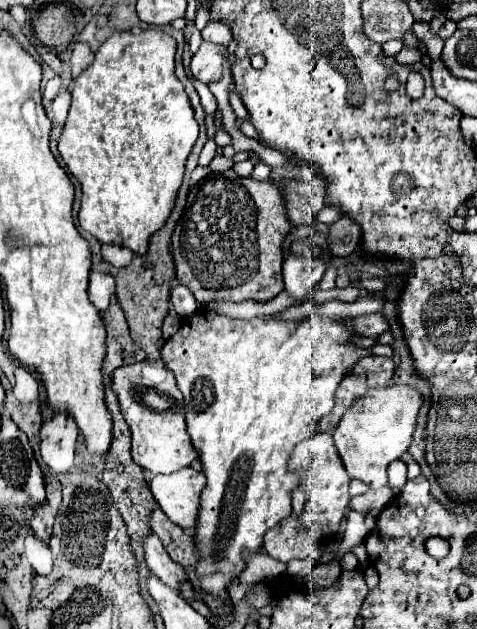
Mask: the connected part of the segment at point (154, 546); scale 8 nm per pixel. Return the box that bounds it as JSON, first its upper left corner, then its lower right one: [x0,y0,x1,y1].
[144,534,188,594]

